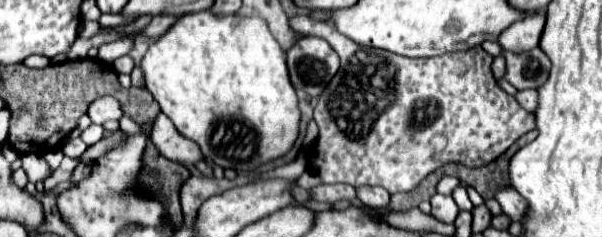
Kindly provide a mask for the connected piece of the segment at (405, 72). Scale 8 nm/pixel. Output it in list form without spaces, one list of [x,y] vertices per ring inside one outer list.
[[[291,17],[289,25],[293,31],[299,31],[303,35],[317,35],[323,37],[341,57],[341,67],[337,71],[337,75],[331,79],[331,83],[327,85],[327,91],[323,91],[323,95],[319,97],[319,103],[315,107],[315,123],[319,127],[319,139],[315,143],[315,149],[311,151],[311,169],[313,173],[317,173],[323,183],[347,183],[357,187],[363,185],[371,185],[371,187],[383,187],[389,193],[399,193],[399,191],[411,191],[415,189],[429,173],[433,173],[435,169],[447,165],[447,163],[461,163],[465,167],[483,167],[489,165],[491,161],[495,161],[499,155],[503,155],[521,135],[525,135],[527,131],[535,129],[535,115],[525,111],[515,97],[507,95],[499,83],[495,81],[493,73],[491,73],[491,63],[493,57],[489,53],[483,51],[483,47],[473,47],[471,51],[463,51],[463,53],[451,53],[451,55],[443,55],[443,57],[427,57],[427,59],[411,59],[411,57],[403,57],[403,55],[395,55],[391,51],[383,51],[383,49],[373,49],[373,47],[361,47],[355,41],[347,39],[345,35],[341,35],[333,25],[327,23],[319,23],[311,17]]]

